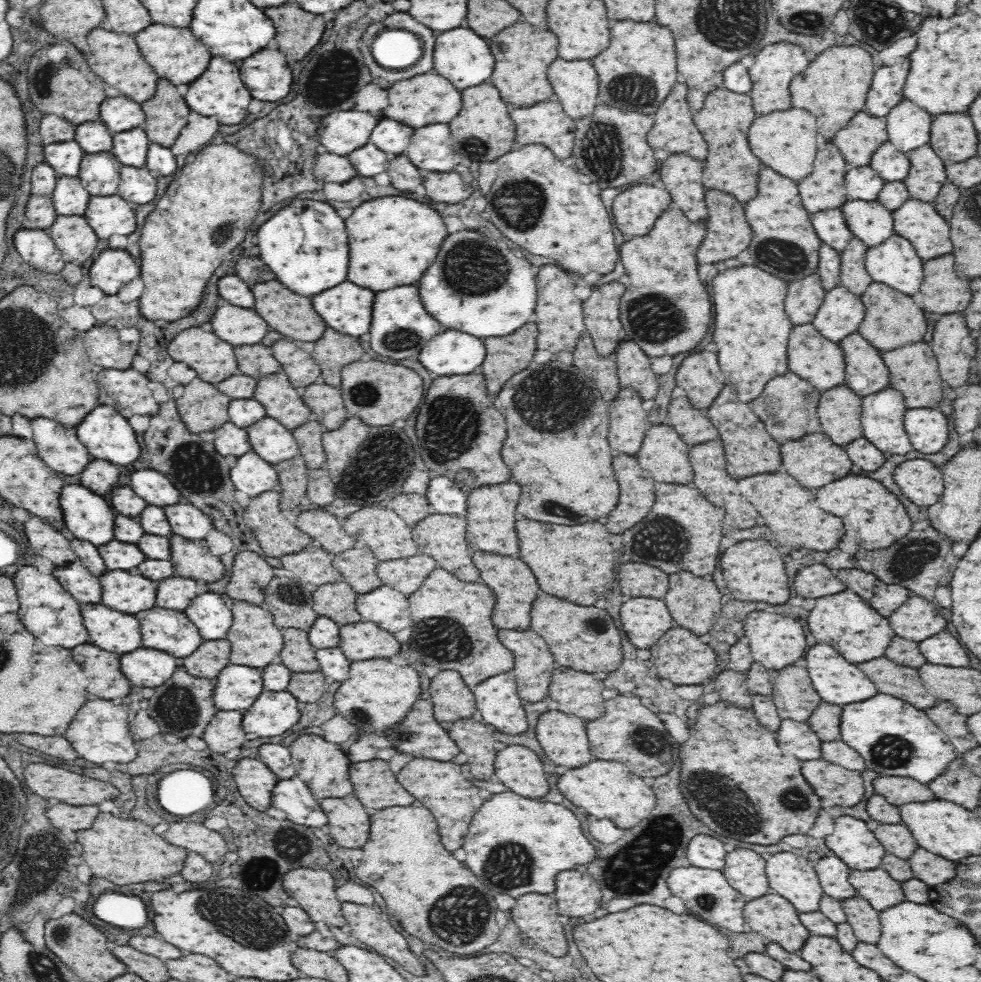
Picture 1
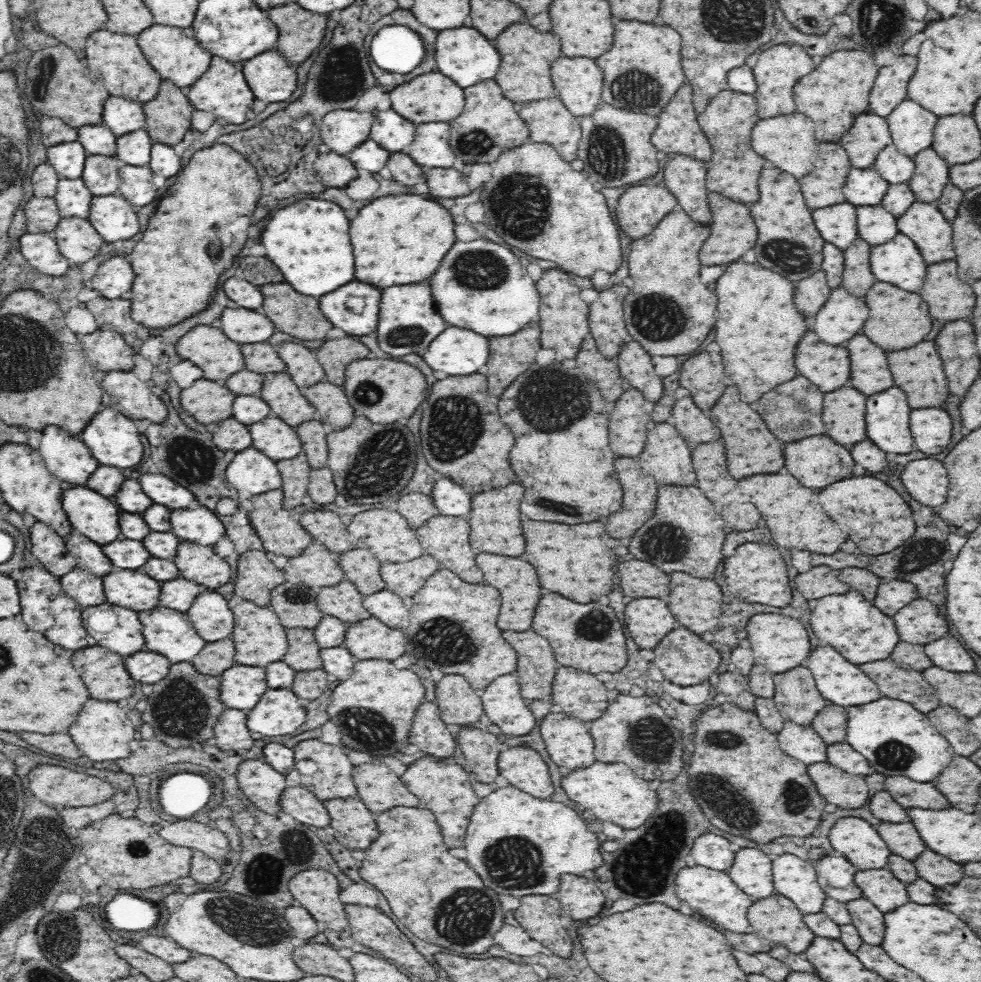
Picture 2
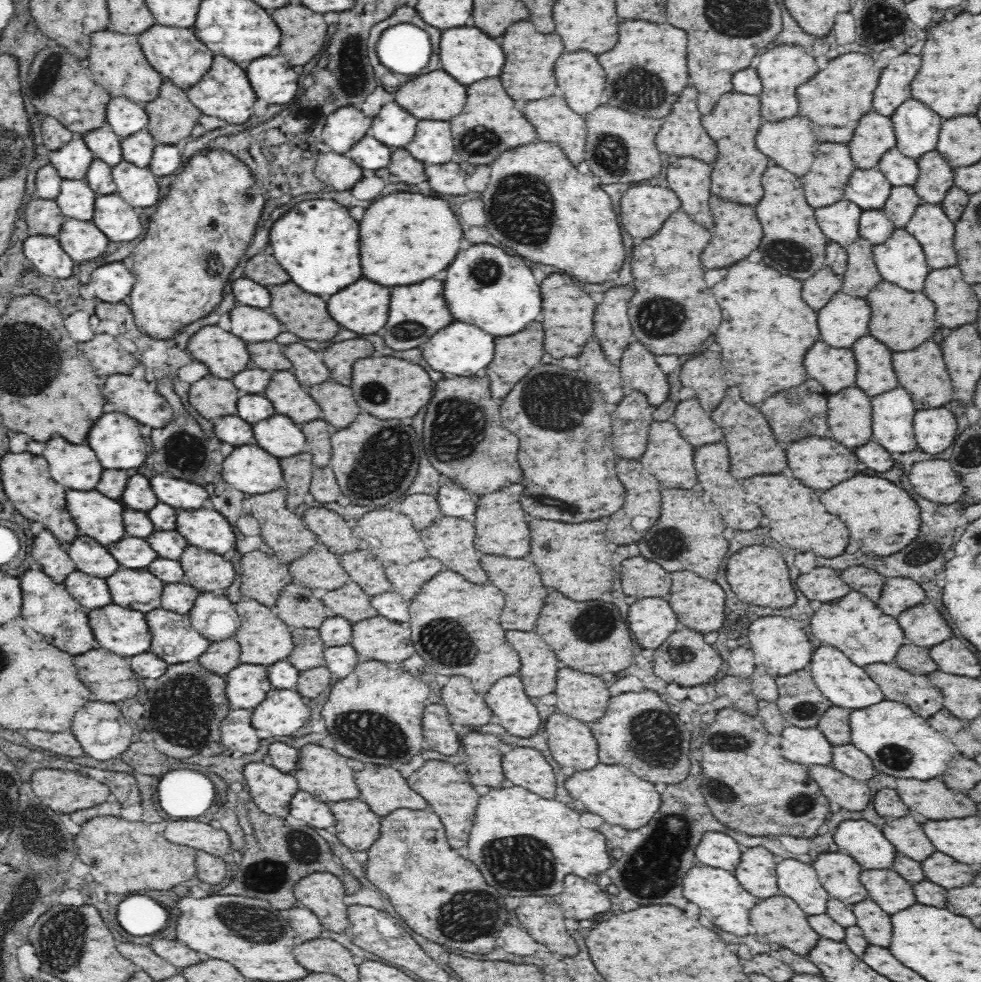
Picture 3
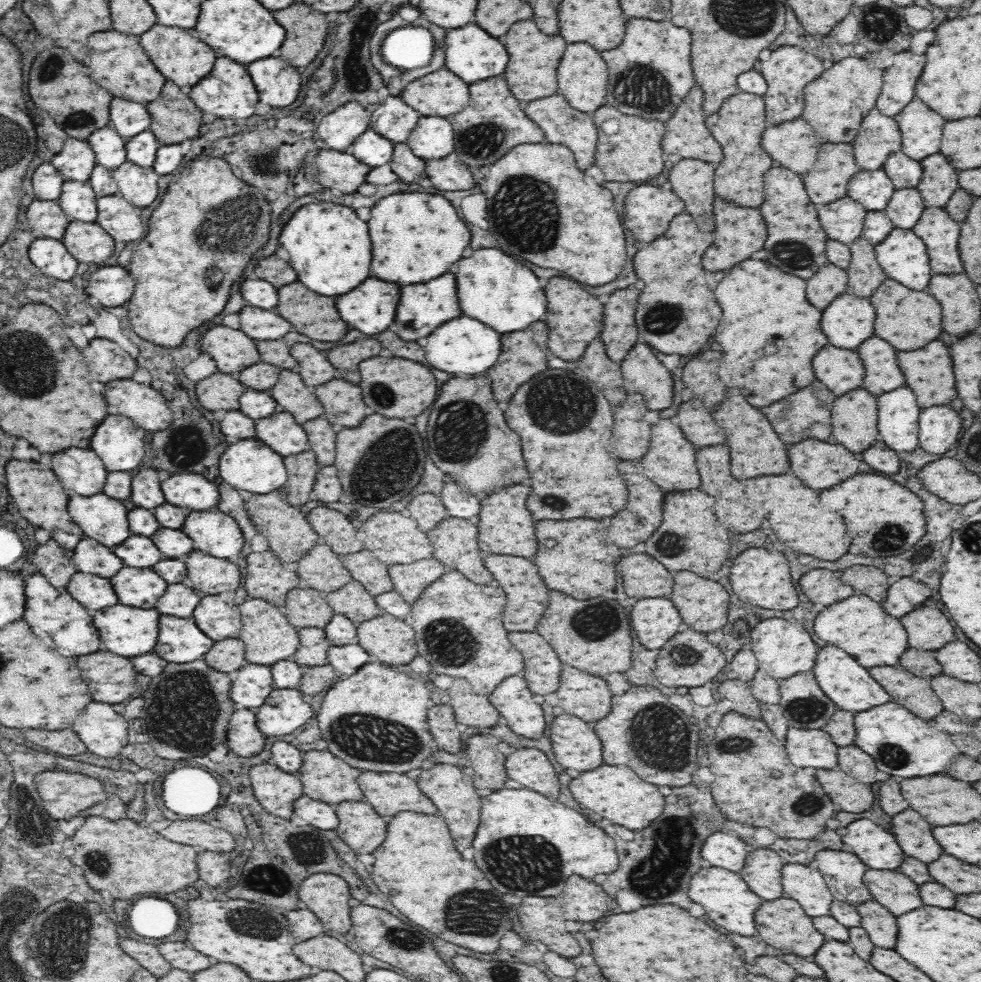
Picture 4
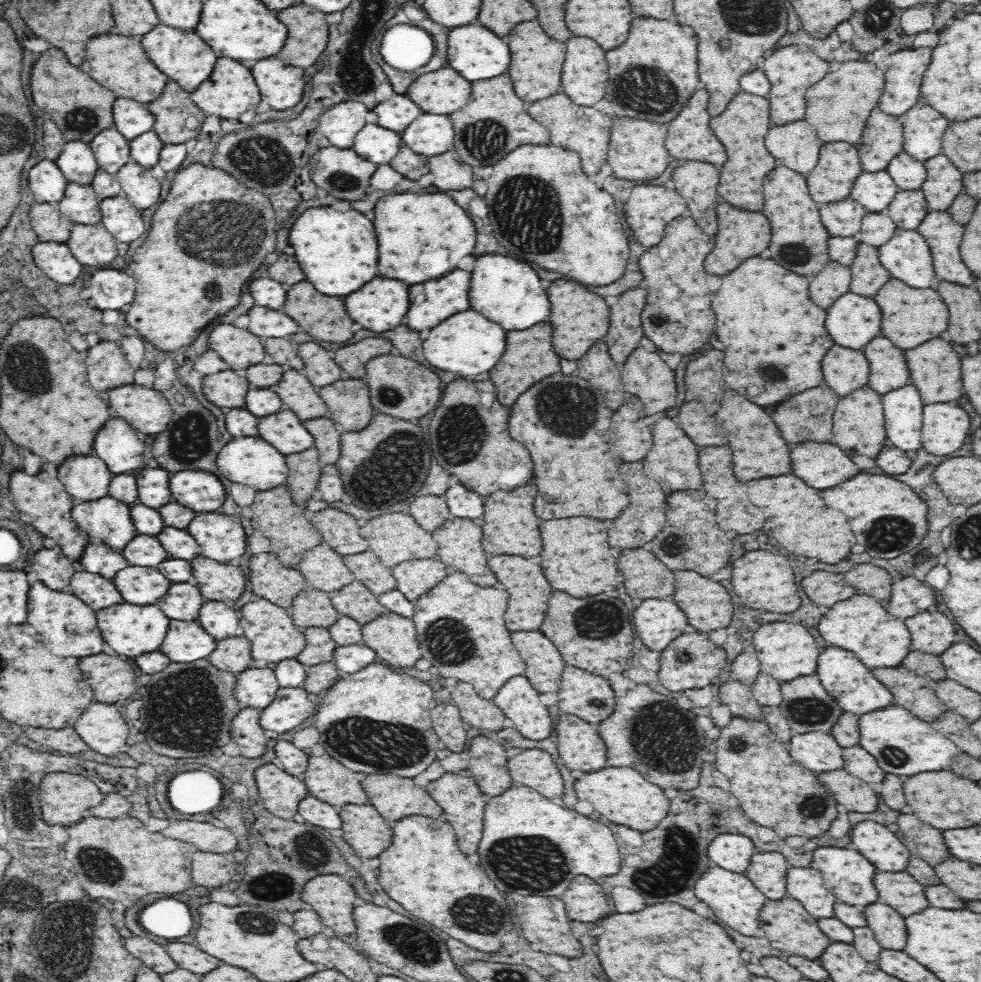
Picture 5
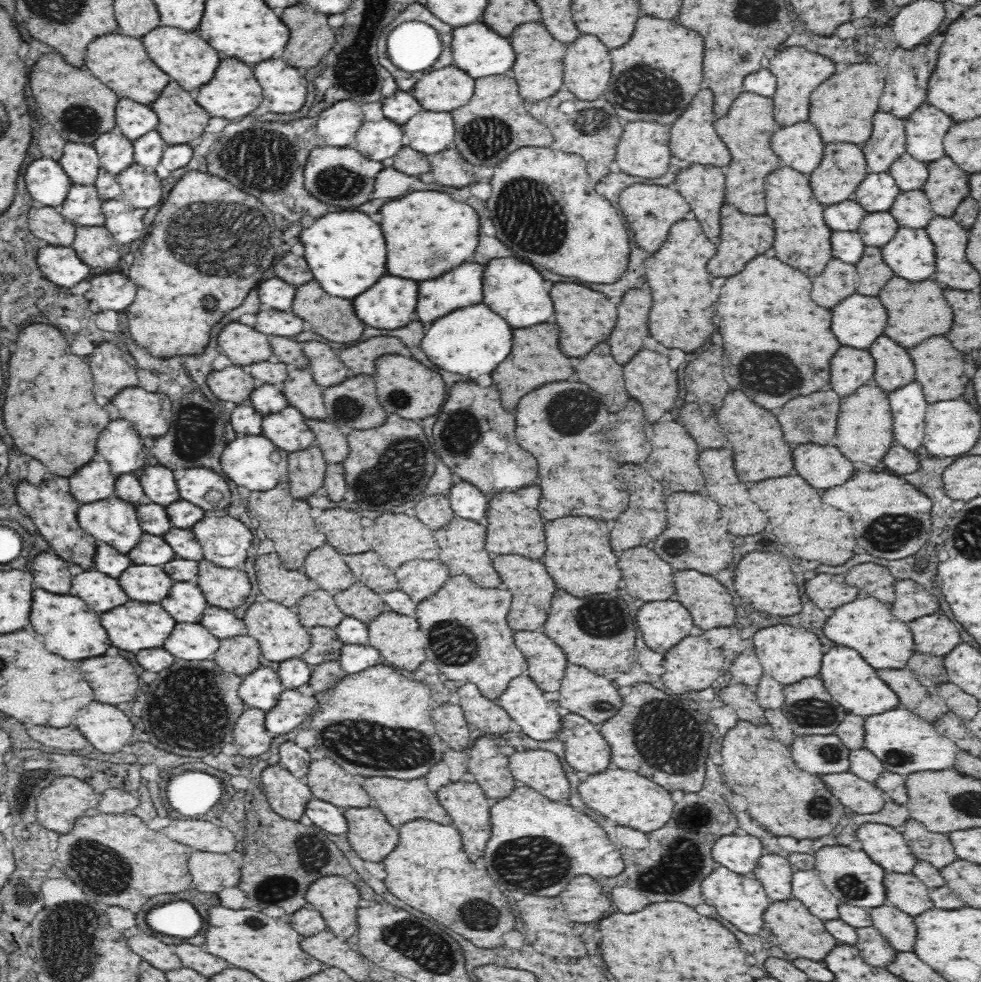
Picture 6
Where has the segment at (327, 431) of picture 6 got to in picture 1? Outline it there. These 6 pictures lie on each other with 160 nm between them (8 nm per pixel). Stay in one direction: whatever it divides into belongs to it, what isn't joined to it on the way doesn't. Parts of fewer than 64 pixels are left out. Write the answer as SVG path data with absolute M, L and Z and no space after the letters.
M316 419L292 429L300 454L310 469L324 467L325 450L323 449L322 436L326 431L325 426Z

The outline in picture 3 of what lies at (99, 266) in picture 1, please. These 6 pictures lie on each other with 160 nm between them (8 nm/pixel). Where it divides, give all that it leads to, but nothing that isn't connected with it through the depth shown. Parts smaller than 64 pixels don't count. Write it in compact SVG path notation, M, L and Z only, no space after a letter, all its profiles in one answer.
M116 261L96 268L91 273L91 281L96 299L116 305L130 296L136 278L132 272L126 270L122 261Z

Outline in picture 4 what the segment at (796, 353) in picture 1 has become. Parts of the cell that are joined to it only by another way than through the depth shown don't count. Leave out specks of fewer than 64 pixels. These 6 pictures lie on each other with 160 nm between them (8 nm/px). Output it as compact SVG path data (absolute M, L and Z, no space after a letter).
M828 344L814 362L816 376L836 395L846 394L864 382L864 362L854 350L842 350Z

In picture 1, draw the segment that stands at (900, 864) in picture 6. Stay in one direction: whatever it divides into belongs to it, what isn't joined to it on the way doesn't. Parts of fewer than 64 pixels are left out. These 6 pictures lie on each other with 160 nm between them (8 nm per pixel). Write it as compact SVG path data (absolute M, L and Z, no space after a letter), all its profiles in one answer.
M849 815L835 819L835 829L825 843L836 856L840 856L852 870L874 870L882 864L886 854L874 832L866 828L866 822Z

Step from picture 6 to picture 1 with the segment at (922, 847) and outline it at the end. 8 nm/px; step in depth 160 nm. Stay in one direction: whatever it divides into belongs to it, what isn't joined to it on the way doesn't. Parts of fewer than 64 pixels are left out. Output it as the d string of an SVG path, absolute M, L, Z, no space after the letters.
M880 824L876 828L876 836L890 854L896 854L900 858L910 858L920 848L914 840L914 834L904 824Z

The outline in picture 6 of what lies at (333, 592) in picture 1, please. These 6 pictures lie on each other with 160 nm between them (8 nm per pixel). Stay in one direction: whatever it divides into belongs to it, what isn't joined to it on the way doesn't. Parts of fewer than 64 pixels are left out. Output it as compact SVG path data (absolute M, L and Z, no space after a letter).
M358 580L346 590L335 592L334 598L346 616L360 619L368 625L381 613L390 610L381 595Z

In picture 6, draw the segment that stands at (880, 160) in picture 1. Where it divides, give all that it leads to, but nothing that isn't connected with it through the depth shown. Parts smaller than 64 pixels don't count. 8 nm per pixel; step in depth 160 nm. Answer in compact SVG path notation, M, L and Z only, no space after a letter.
M907 152L897 158L888 171L902 191L922 189L929 177L927 163L916 160Z

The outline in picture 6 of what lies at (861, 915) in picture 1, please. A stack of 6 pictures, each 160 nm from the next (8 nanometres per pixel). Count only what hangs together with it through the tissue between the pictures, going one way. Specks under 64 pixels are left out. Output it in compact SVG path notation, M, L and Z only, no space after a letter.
M884 904L868 910L872 917L873 926L878 928L886 938L892 942L892 946L900 952L910 952L914 948L918 928L914 924L914 918L904 914L902 910Z

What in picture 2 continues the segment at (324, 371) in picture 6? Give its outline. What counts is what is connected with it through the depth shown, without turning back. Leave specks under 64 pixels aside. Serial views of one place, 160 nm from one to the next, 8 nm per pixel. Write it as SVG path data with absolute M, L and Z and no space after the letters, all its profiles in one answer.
M286 342L280 346L278 354L288 364L288 372L292 374L294 382L300 386L300 389L324 380L324 370L322 370L322 366L318 362L318 354L314 350L308 350L294 342Z

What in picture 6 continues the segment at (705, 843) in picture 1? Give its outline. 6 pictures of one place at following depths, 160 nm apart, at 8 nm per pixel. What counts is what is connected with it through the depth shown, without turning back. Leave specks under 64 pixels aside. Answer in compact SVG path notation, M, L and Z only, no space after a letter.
M724 835L713 846L711 856L738 874L752 873L764 855L761 840L752 835Z

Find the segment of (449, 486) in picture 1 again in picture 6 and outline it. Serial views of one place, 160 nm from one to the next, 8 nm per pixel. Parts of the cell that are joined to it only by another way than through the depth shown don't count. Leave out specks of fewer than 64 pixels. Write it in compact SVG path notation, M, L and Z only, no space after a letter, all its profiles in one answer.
M462 481L453 485L448 498L455 516L468 518L468 520L482 520L488 510L486 496L470 482Z

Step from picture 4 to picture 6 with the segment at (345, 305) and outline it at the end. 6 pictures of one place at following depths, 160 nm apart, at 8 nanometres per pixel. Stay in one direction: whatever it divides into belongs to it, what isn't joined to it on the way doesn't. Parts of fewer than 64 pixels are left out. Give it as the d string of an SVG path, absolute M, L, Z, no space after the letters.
M384 276L380 282L376 282L376 286L372 286L372 290L360 294L360 298L354 302L356 312L366 324L374 328L396 330L412 322L418 302L418 282Z

